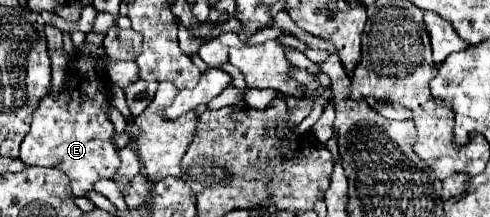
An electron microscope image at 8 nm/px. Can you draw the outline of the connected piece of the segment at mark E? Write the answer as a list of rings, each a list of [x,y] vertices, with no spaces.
[[[83,43],[83,47],[77,49],[73,59],[69,61],[67,69],[73,69],[73,71],[67,71],[67,83],[65,83],[63,91],[57,97],[53,97],[49,93],[47,97],[43,97],[39,101],[39,105],[37,105],[37,109],[33,113],[31,131],[27,133],[27,137],[21,143],[19,159],[25,165],[39,165],[39,167],[57,167],[57,169],[61,169],[69,177],[69,185],[71,185],[75,197],[83,197],[85,193],[93,191],[93,183],[97,183],[101,179],[113,179],[117,175],[119,165],[121,165],[119,147],[113,143],[115,127],[113,127],[113,123],[109,121],[109,115],[107,115],[109,101],[111,101],[111,85],[107,81],[109,61],[111,59],[105,55],[105,47]]]

